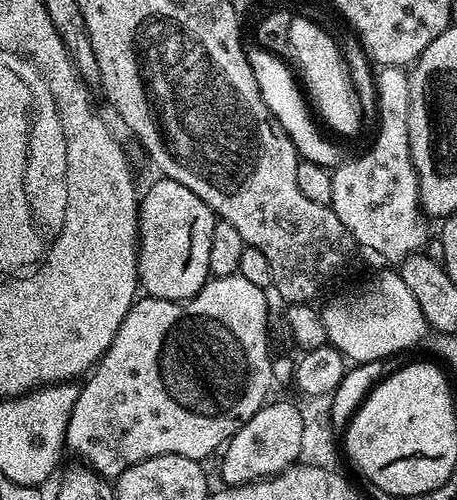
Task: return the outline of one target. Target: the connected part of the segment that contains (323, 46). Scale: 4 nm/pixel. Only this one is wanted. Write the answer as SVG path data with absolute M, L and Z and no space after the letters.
M294 17L291 21L289 40L291 42L289 58L295 63L293 66L296 68L300 86L317 118L335 136L356 134L362 127L362 99L354 88L354 79L346 68L346 59L342 56L337 41L320 24L300 17Z

